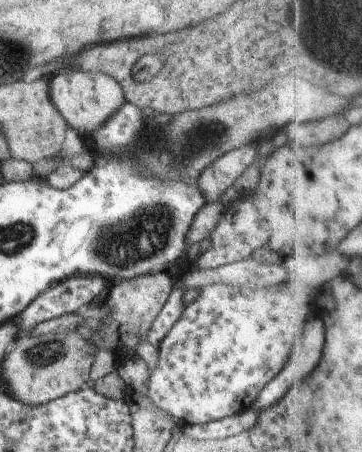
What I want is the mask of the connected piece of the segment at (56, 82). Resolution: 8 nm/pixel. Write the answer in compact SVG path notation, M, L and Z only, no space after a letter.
M66 68L49 78L49 90L58 112L82 141L91 137L92 132L96 132L116 110L126 104L118 81L103 72Z

